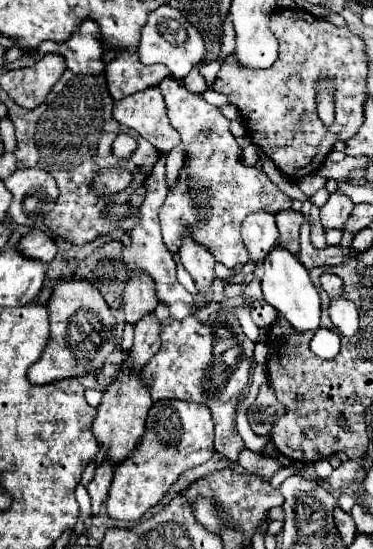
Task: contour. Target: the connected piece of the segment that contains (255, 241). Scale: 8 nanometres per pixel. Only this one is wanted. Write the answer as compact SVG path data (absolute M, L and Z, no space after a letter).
M255 213L249 215L241 225L241 237L247 245L249 259L253 263L263 263L269 251L277 245L277 225L273 223L275 215Z

